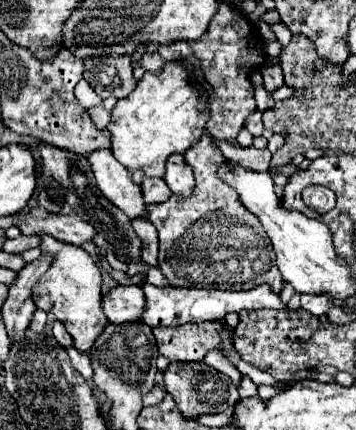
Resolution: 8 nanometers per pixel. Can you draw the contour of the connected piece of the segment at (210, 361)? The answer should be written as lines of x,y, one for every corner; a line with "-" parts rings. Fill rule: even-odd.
212,350
205,356
204,361
209,366
221,371
221,373
225,373
233,383
239,383
241,373
237,371
237,367
235,367
235,365
223,355
223,353

